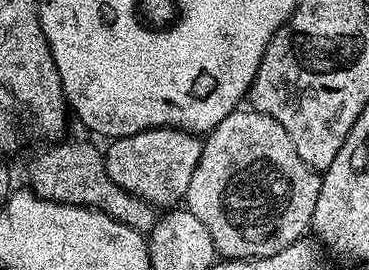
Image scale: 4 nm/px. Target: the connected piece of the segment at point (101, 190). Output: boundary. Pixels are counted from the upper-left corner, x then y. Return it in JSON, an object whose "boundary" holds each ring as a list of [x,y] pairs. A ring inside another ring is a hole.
{"boundary":[[[81,141],[78,145],[57,145],[61,143],[53,143],[50,149],[45,149],[42,151],[41,155],[34,159],[33,162],[29,165],[29,182],[27,182],[28,188],[33,190],[38,196],[42,197],[43,200],[51,200],[55,203],[59,204],[71,204],[71,205],[81,205],[84,208],[94,209],[99,212],[106,213],[106,215],[110,216],[111,219],[118,220],[119,223],[126,224],[127,227],[134,228],[135,231],[147,235],[153,230],[153,224],[156,223],[159,213],[154,206],[150,205],[149,202],[144,201],[143,199],[139,199],[135,195],[131,195],[127,191],[123,191],[121,187],[117,183],[115,183],[115,179],[111,179],[111,175],[107,175],[107,167],[105,166],[105,155],[104,152],[100,148],[96,149],[95,146],[92,145],[89,141]]]}

